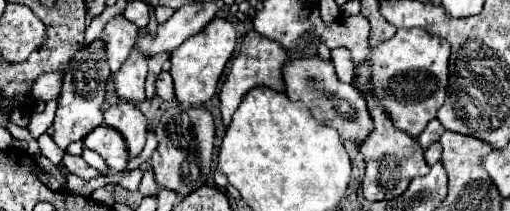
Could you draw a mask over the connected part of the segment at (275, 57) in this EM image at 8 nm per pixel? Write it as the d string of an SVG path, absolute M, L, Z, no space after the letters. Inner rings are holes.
M251 29L241 43L241 49L237 53L237 57L231 63L231 69L225 77L225 83L221 87L219 99L221 99L221 115L223 115L223 123L229 125L235 109L239 107L243 95L259 85L267 85L275 91L285 91L285 81L283 81L283 67L289 61L289 53L287 49L283 49L277 41L263 37L261 33L257 33L255 29Z

